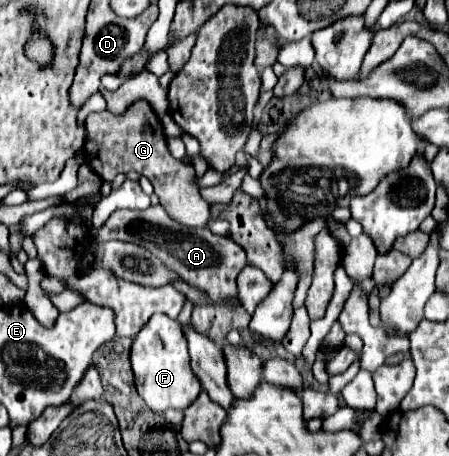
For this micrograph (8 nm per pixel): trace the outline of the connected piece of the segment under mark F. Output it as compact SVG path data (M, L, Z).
M152 315L148 319L134 337L130 361L136 389L154 413L164 413L166 409L186 409L202 391L202 385L190 367L190 353L182 325L168 315Z

